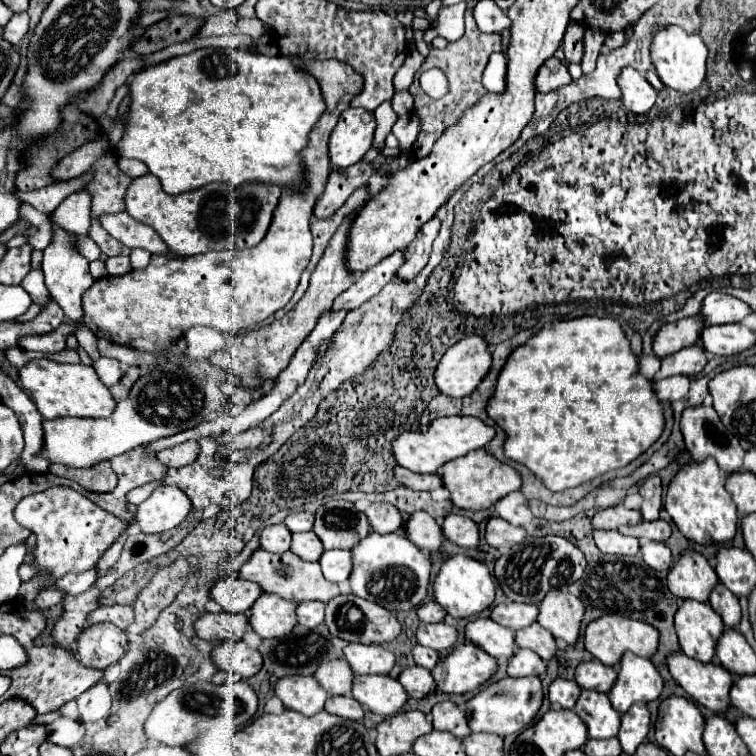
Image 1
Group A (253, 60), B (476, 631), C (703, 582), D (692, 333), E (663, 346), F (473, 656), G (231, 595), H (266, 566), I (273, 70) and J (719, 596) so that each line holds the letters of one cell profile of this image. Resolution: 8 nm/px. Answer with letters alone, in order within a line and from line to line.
A I
B
C
D E
F
G
H
J

